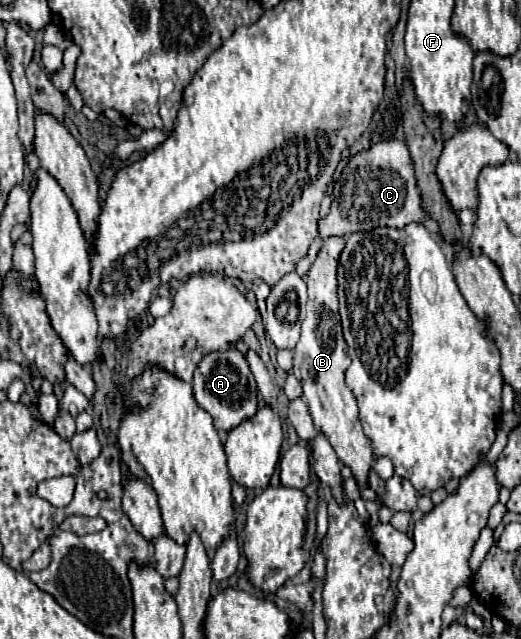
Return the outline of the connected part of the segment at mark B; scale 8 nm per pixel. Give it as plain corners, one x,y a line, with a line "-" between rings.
343,236
327,238
307,274
307,294
309,294
307,318
303,320
301,338
295,346
293,374
303,386
303,400
309,406
315,428
327,436
337,458
351,468
357,486
363,488
367,486
367,474
373,464
373,450
359,424
359,410
355,396
351,394
351,390
347,390
345,384
345,370
349,368
351,358
347,354
347,344
341,330
339,300
337,300
337,264
343,246
345,246

